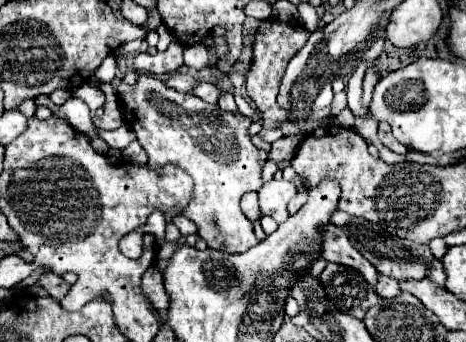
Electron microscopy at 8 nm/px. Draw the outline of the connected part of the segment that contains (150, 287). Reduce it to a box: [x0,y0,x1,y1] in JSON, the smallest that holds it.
[142,265,168,321]

